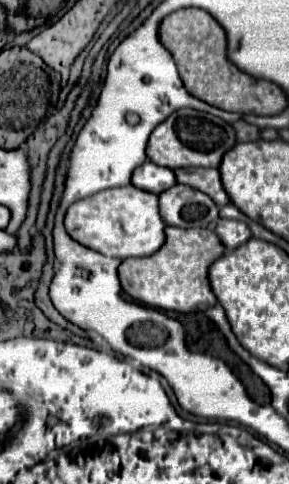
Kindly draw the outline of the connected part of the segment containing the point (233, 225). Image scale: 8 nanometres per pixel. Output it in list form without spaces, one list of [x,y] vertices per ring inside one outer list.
[[[217,220],[217,228],[215,228],[217,236],[221,238],[221,242],[225,244],[227,252],[239,248],[241,244],[245,244],[251,238],[251,230],[245,222],[239,220]]]

